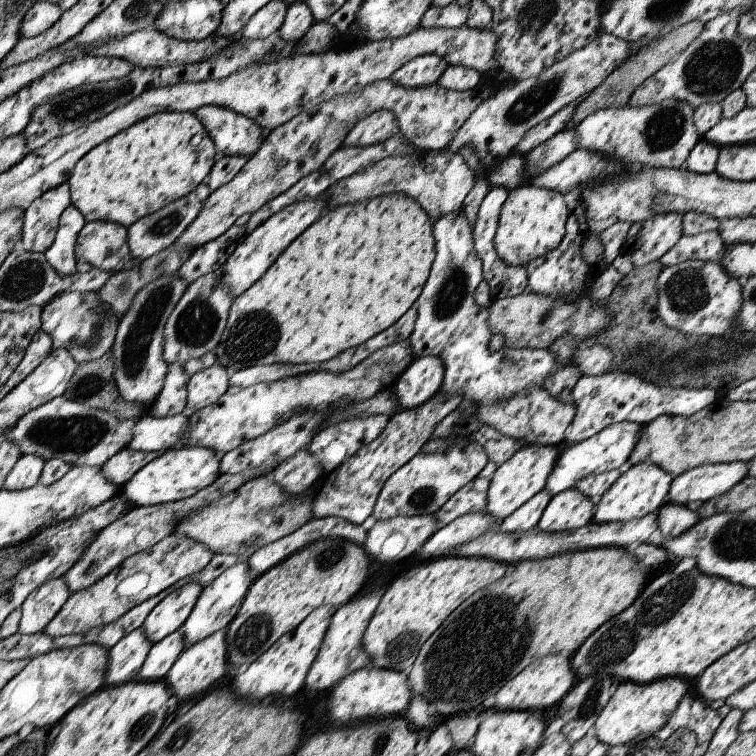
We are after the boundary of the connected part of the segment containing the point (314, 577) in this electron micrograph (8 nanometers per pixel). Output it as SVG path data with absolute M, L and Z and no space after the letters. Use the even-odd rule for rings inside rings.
M325 538L296 551L270 570L255 575L236 616L226 626L229 664L250 666L314 609L322 605L338 608L352 600L366 580L368 560L362 545L346 539Z

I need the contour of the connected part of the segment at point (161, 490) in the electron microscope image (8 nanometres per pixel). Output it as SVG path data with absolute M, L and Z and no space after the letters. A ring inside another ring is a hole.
M184 447L166 450L163 455L143 466L122 486L120 494L131 506L147 507L176 502L194 496L214 484L220 476L220 456L206 447Z

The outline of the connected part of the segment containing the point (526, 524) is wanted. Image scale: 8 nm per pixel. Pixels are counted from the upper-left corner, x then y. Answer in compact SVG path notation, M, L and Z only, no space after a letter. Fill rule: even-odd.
M542 489L540 492L537 492L528 502L519 506L510 516L507 516L501 522L498 530L504 532L520 532L536 527L552 497L548 489Z

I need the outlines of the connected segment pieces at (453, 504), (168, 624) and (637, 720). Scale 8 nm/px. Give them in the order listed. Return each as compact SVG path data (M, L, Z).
M476 477L452 495L452 498L436 513L439 528L449 525L466 513L486 511L487 494L491 479Z
M199 577L173 590L153 608L143 622L147 637L153 644L181 628L191 615L203 588L204 584Z
M680 677L656 679L648 684L620 682L594 723L592 729L597 739L606 747L625 745L640 733L657 734L676 710L688 687L688 681Z

